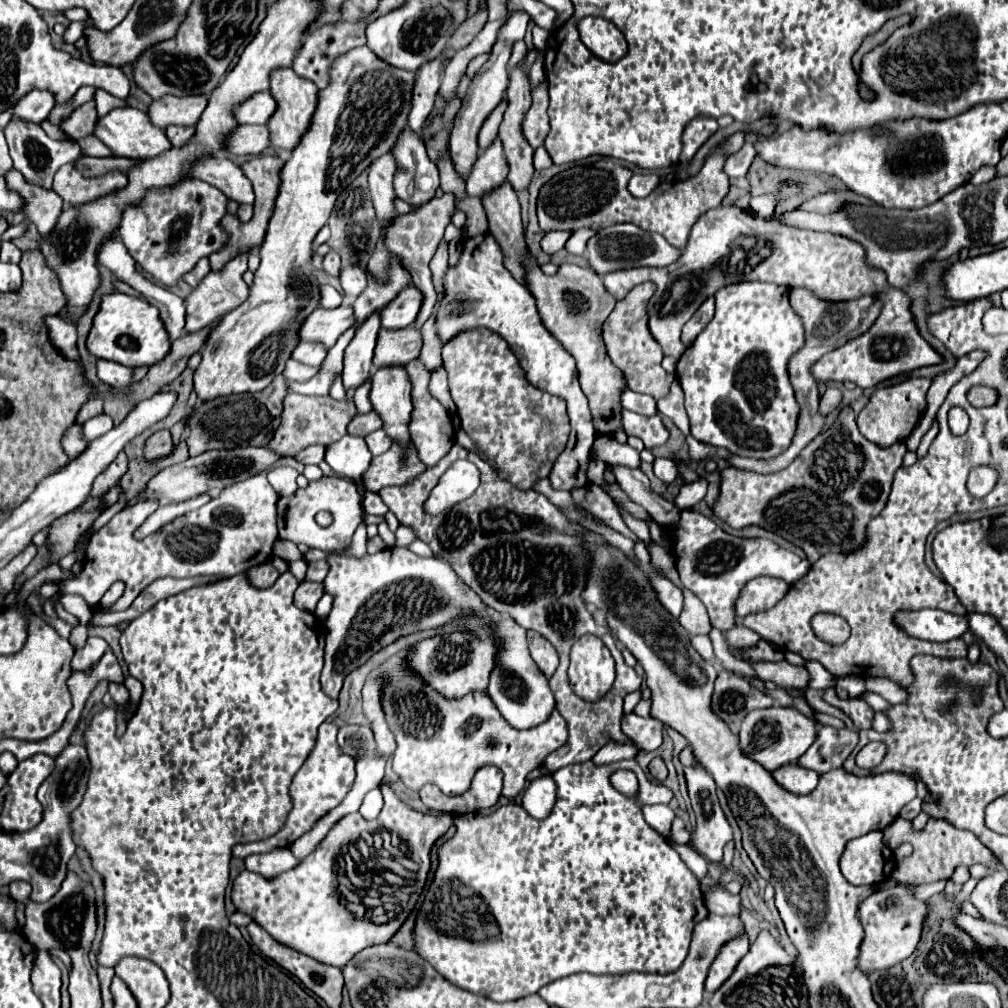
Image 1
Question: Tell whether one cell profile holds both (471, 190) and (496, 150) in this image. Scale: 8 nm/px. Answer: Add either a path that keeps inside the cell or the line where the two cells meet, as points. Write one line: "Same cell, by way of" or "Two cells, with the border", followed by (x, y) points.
Same cell, by way of (482, 170)

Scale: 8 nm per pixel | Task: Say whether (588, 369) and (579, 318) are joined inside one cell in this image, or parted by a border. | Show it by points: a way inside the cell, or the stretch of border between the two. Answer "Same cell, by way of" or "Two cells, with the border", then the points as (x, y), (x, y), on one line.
Same cell, by way of (585, 344)

